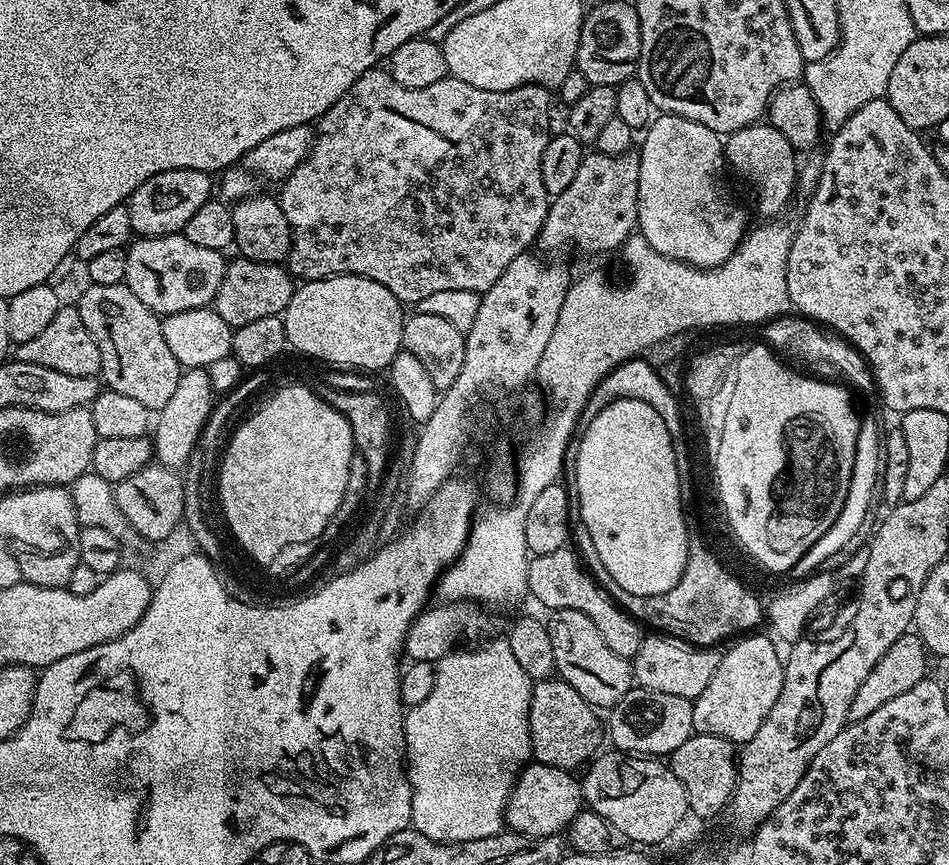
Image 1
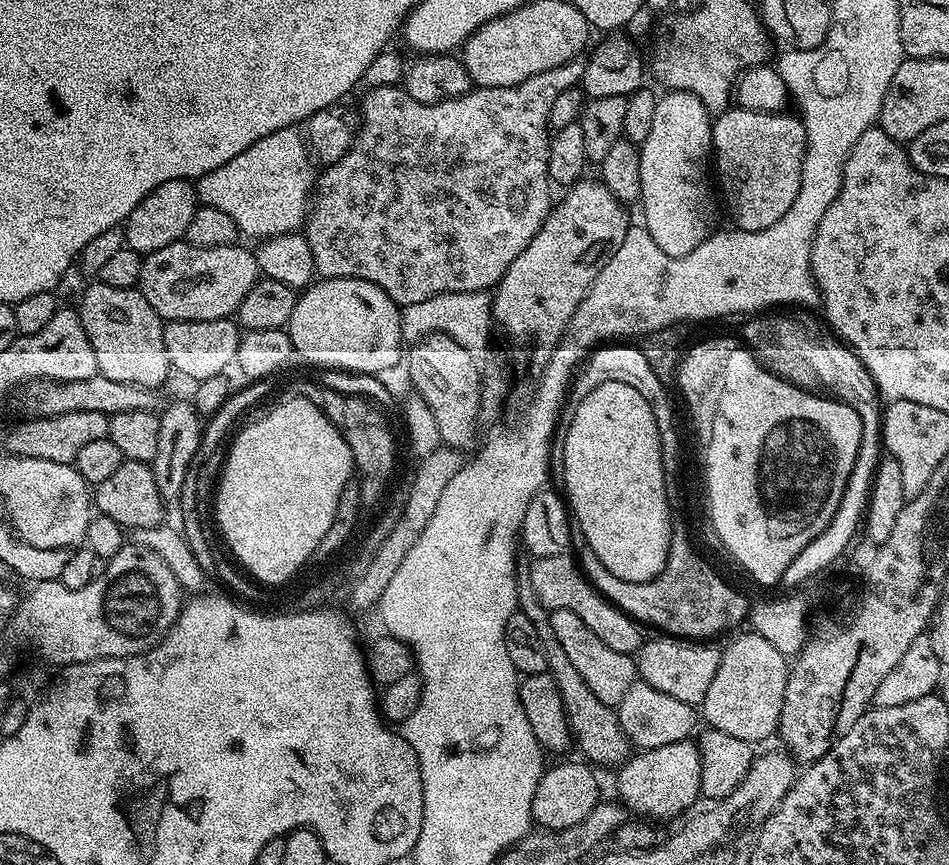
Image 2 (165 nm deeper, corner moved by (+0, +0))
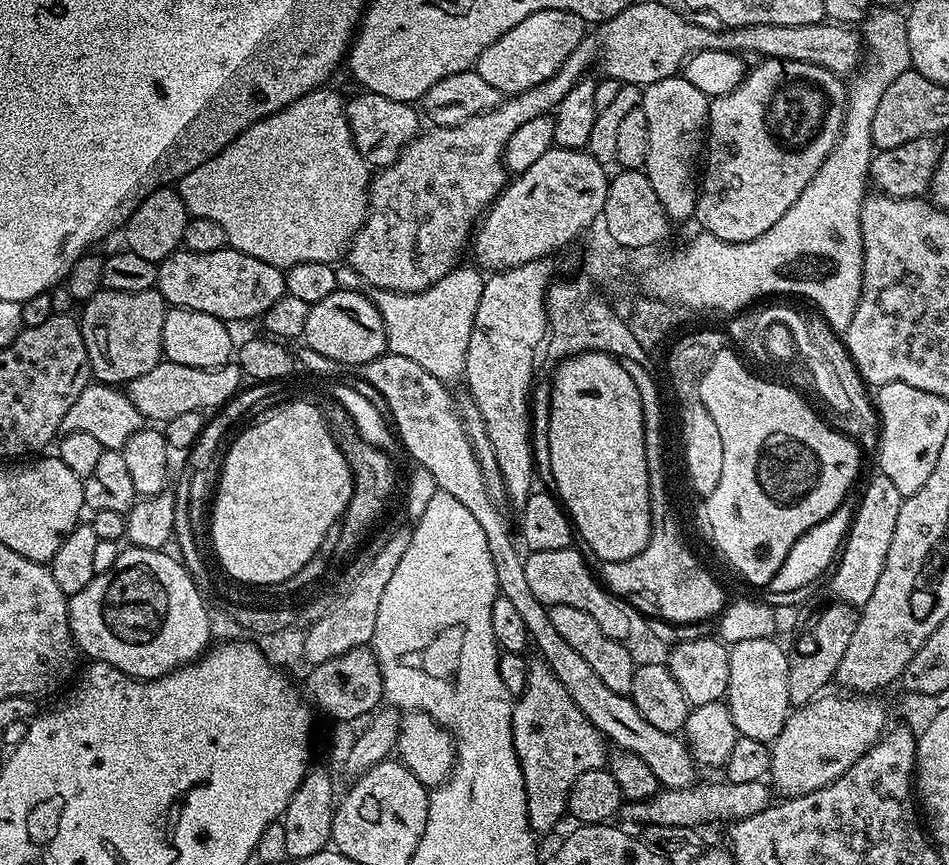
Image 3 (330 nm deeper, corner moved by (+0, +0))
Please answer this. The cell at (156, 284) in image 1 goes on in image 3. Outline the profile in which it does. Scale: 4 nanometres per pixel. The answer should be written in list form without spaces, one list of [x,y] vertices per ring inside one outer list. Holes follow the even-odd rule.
[[[227,246],[222,250],[212,250],[210,254],[187,250],[173,252],[165,260],[159,261],[156,269],[156,288],[171,307],[202,310],[202,314],[214,314],[214,318],[225,322],[263,317],[264,312],[270,310],[270,306],[274,306],[274,302],[278,302],[278,298],[286,294],[285,273],[281,269],[270,266],[270,262],[250,258],[250,254],[242,254],[238,249]]]

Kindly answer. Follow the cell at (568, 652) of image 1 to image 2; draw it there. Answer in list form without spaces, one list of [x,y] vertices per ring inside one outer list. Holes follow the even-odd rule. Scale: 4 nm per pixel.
[[[551,610],[549,618],[555,637],[561,640],[567,657],[570,658],[578,673],[582,674],[583,681],[590,686],[591,693],[601,702],[619,706],[622,698],[626,698],[626,690],[630,690],[630,686],[638,679],[635,659],[626,654],[618,654],[618,650],[610,650],[610,646],[606,646],[606,642],[602,642],[602,638],[598,638],[598,634],[594,634],[594,630],[590,630],[590,626],[586,626],[586,622],[582,622],[582,618],[578,618],[578,614],[574,614],[571,610]]]

